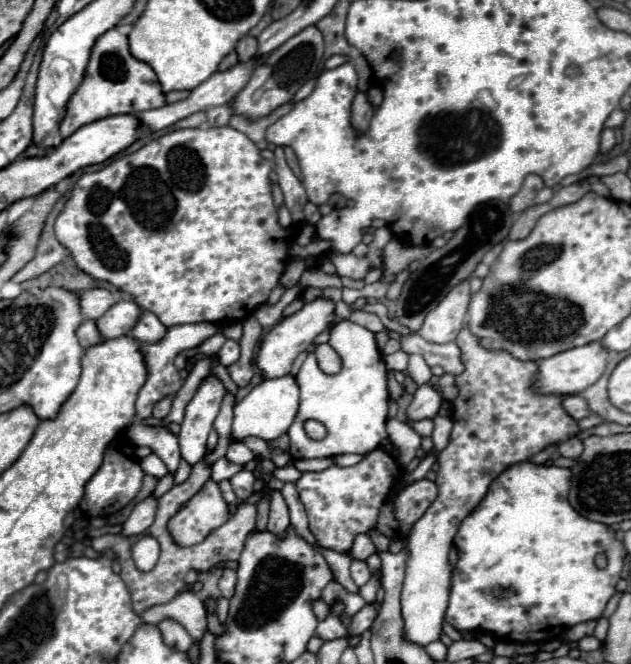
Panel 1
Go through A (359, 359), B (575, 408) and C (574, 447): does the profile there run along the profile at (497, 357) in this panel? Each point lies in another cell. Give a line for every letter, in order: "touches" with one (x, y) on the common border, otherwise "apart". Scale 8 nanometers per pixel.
A: apart
B: touches (566, 412)
C: touches (567, 439)

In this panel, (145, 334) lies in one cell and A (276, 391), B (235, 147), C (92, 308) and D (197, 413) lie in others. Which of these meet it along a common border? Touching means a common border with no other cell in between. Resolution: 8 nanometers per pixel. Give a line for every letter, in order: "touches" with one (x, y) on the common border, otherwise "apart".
A: apart
B: touches (156, 316)
C: apart
D: apart

